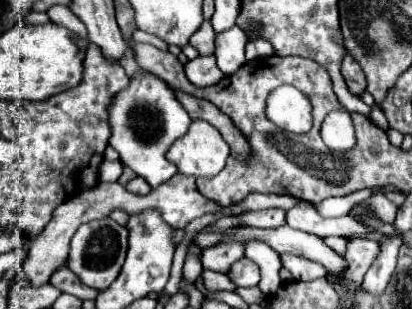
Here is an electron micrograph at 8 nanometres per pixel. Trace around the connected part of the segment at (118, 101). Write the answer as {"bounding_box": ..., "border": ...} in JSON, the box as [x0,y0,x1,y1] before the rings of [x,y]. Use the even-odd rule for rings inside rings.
{"bounding_box":[110,72,190,190],"border":[[[144,72],[142,78],[130,80],[130,86],[122,90],[110,106],[110,146],[120,154],[122,164],[134,170],[136,176],[144,178],[154,190],[178,172],[178,168],[174,168],[174,164],[166,160],[166,150],[174,144],[174,140],[186,134],[190,122],[190,116],[186,114],[186,110],[182,110],[170,86],[158,76]]]}

